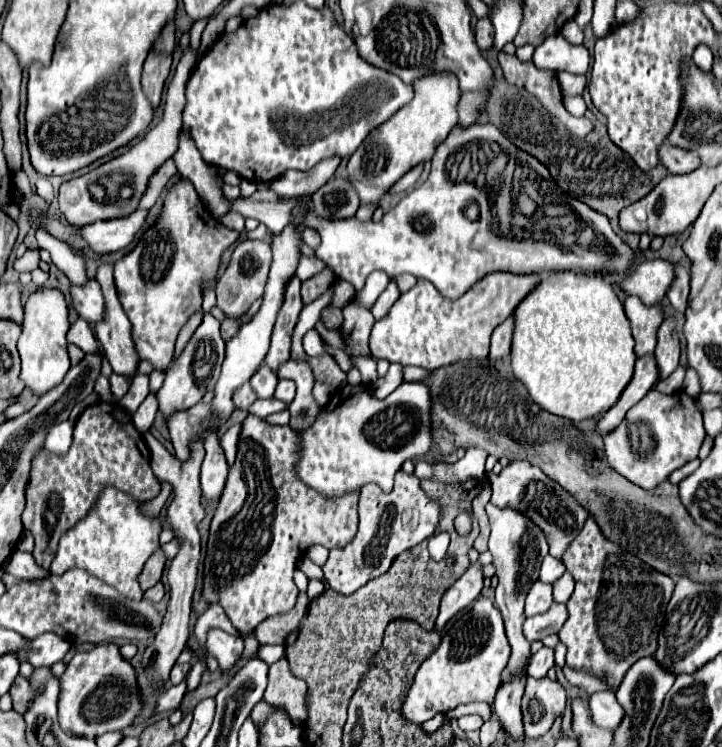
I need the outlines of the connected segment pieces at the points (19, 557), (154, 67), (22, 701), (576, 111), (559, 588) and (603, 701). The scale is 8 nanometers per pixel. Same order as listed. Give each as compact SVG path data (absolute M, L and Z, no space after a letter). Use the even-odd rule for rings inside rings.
M19 550L15 554L11 554L11 558L7 560L5 572L9 572L11 576L15 576L17 580L35 580L35 582L39 578L43 580L43 578L49 576L49 572L45 568L41 568L41 566L35 564L35 560L33 560L31 554L19 552Z
M151 50L143 64L141 84L143 84L143 92L151 100L153 108L159 106L161 92L163 92L167 76L169 76L169 70L171 70L171 54L157 54Z
M17 676L17 680L15 680L15 684L13 684L9 694L13 698L13 710L19 712L19 714L25 714L29 710L31 702L33 702L33 698L35 698L31 684L21 676Z
M581 96L565 98L565 100L563 100L563 104L565 104L565 108L567 108L573 116L583 116L583 114L585 114L585 110L587 110L587 106L585 106L585 102L583 102L583 98L581 98Z
M563 574L559 580L553 582L553 600L555 602L567 602L573 594L573 588L575 588L575 580L571 578L571 574Z
M599 692L587 698L587 704L591 706L591 718L597 726L615 730L623 720L623 708L617 702L613 692Z

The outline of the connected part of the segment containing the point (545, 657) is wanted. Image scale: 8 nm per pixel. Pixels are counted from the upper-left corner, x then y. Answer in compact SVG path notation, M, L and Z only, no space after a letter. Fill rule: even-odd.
M541 648L537 654L531 656L531 662L527 666L527 676L545 678L551 666L553 666L553 648Z

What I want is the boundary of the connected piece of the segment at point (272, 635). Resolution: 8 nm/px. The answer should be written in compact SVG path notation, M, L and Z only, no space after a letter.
M299 592L297 596L297 606L293 610L289 610L287 614L279 614L279 616L271 616L267 618L263 624L259 624L255 628L255 638L261 646L265 644L283 644L285 638L299 626L305 608L309 604L309 598L305 592Z

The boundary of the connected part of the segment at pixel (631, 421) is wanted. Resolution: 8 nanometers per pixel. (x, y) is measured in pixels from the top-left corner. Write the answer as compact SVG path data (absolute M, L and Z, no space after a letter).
M651 390L627 412L623 422L605 436L605 454L609 466L629 482L649 490L667 480L673 470L697 458L705 438L705 428L701 412L693 408L689 400L691 398L683 392L667 396Z

